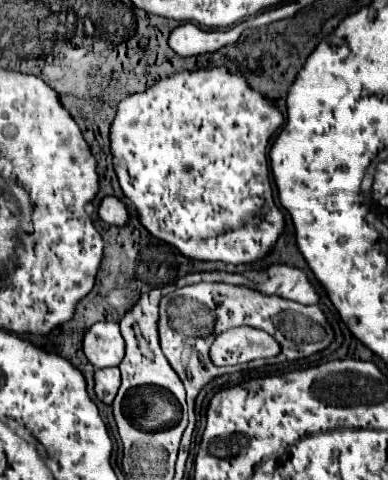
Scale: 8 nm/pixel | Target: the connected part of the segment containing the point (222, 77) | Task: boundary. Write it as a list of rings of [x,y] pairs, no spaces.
[[[211,68],[211,70],[197,70],[197,72],[181,72],[173,74],[165,80],[159,80],[155,86],[147,88],[141,94],[127,96],[121,100],[117,116],[111,124],[111,152],[113,152],[113,166],[121,184],[123,194],[129,198],[133,208],[139,212],[141,224],[157,238],[169,242],[175,246],[183,256],[195,258],[195,260],[211,260],[211,262],[253,262],[261,256],[265,256],[279,234],[285,228],[285,218],[279,212],[279,208],[273,202],[271,182],[269,182],[269,164],[267,164],[267,144],[269,138],[275,134],[275,130],[283,124],[283,114],[259,92],[251,90],[245,82],[245,78],[229,74],[227,68]]]

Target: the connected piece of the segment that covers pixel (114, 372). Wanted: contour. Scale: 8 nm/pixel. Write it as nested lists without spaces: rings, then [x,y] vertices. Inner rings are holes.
[[[101,368],[101,370],[95,370],[95,394],[97,394],[97,398],[101,402],[111,404],[115,400],[119,384],[121,384],[119,368]]]

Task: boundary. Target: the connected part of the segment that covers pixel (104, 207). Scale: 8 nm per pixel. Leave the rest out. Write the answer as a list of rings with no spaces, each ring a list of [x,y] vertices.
[[[105,196],[101,200],[101,206],[99,206],[99,216],[107,222],[107,224],[113,224],[113,226],[125,226],[129,224],[129,208],[115,196]]]

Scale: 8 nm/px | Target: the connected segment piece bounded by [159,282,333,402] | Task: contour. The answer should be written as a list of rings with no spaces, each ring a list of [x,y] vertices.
[[[199,282],[199,284],[191,284],[191,286],[183,286],[167,296],[163,296],[161,300],[161,320],[159,320],[159,338],[161,338],[161,348],[163,354],[167,356],[169,364],[173,366],[173,370],[179,374],[181,382],[185,384],[187,390],[187,400],[193,402],[197,392],[215,376],[225,374],[227,368],[215,366],[211,362],[209,350],[211,344],[215,342],[215,336],[219,336],[221,332],[227,332],[231,328],[237,326],[251,326],[251,328],[259,328],[267,334],[271,334],[277,344],[281,346],[281,352],[271,360],[271,362],[285,362],[285,360],[297,360],[297,358],[307,358],[319,350],[323,350],[331,340],[331,326],[327,324],[323,312],[319,310],[319,306],[303,306],[297,304],[293,300],[281,298],[281,296],[269,296],[269,294],[261,294],[259,290],[253,290],[249,286],[235,286],[235,284],[209,284],[209,282]]]

